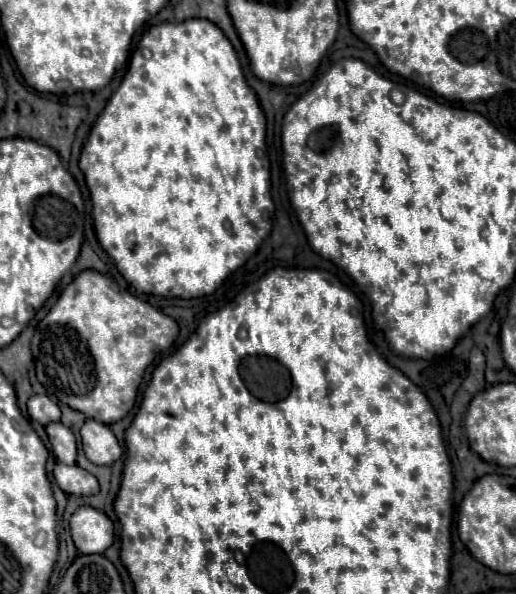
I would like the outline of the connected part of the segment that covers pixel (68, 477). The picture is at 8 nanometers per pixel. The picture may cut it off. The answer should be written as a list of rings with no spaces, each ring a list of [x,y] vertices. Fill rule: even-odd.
[[[56,464],[54,468],[54,480],[56,484],[66,492],[66,494],[76,494],[76,496],[92,496],[98,494],[98,480],[82,470],[80,466],[66,466],[66,464]]]

